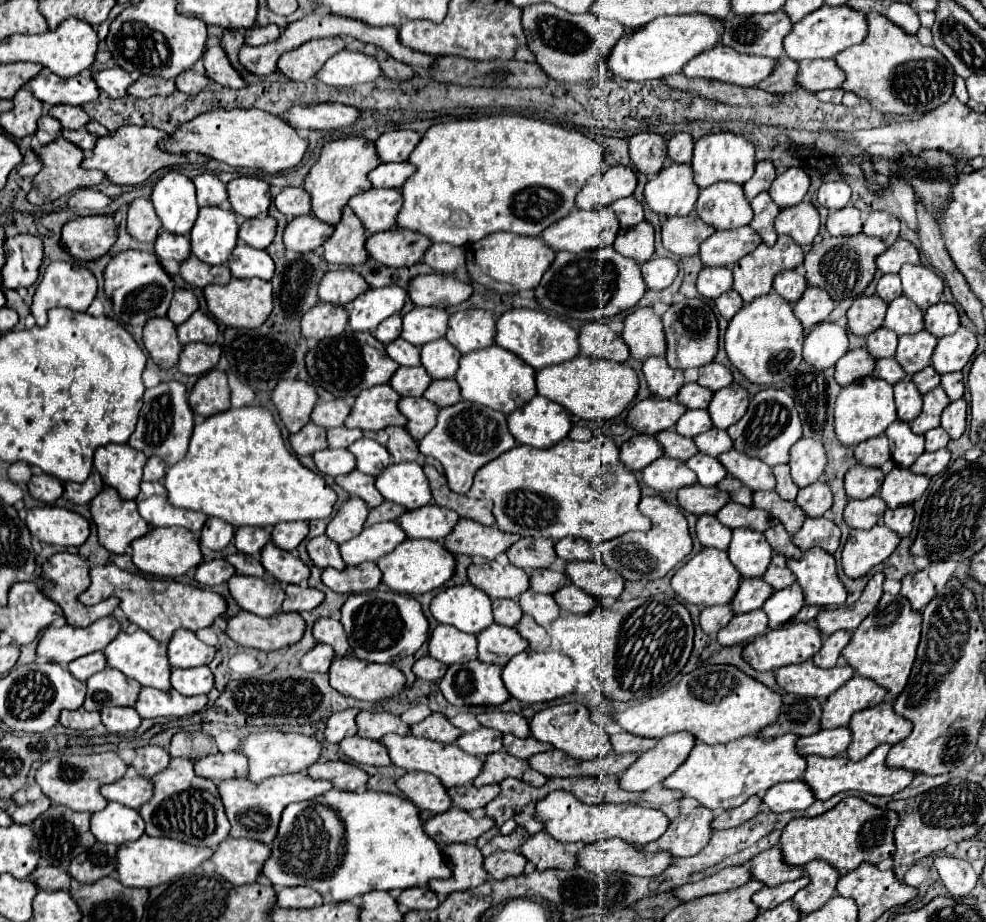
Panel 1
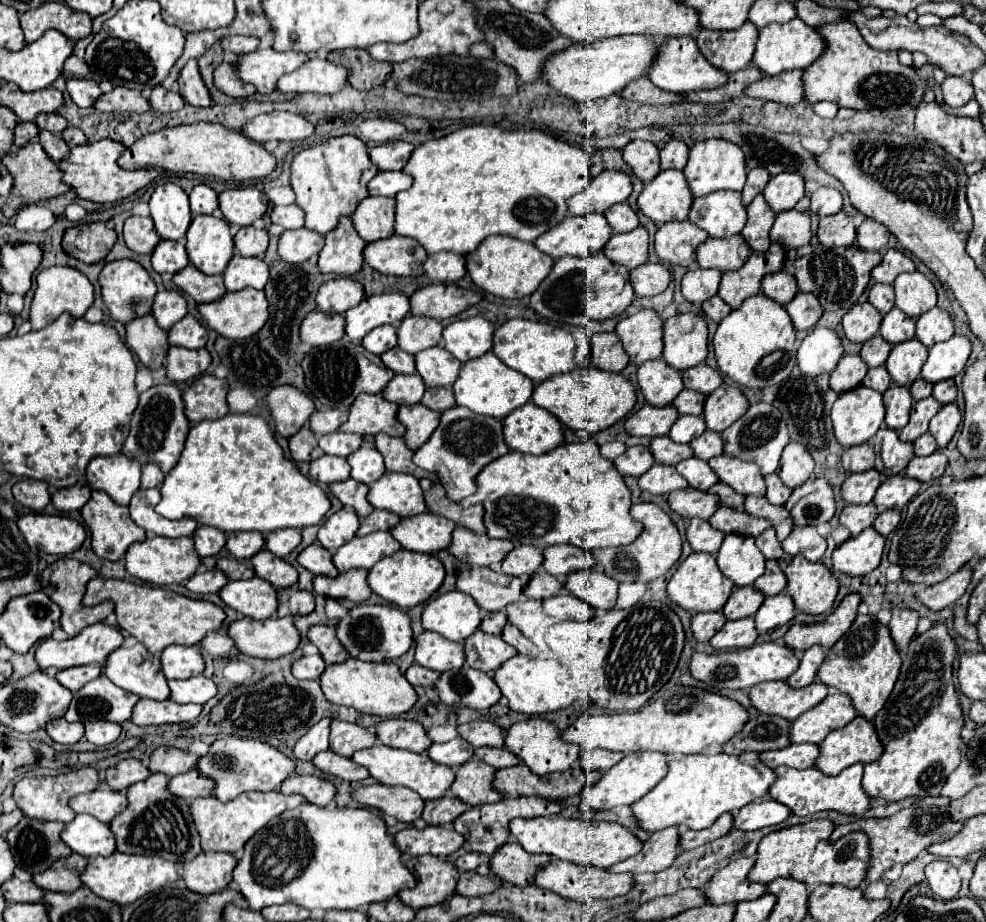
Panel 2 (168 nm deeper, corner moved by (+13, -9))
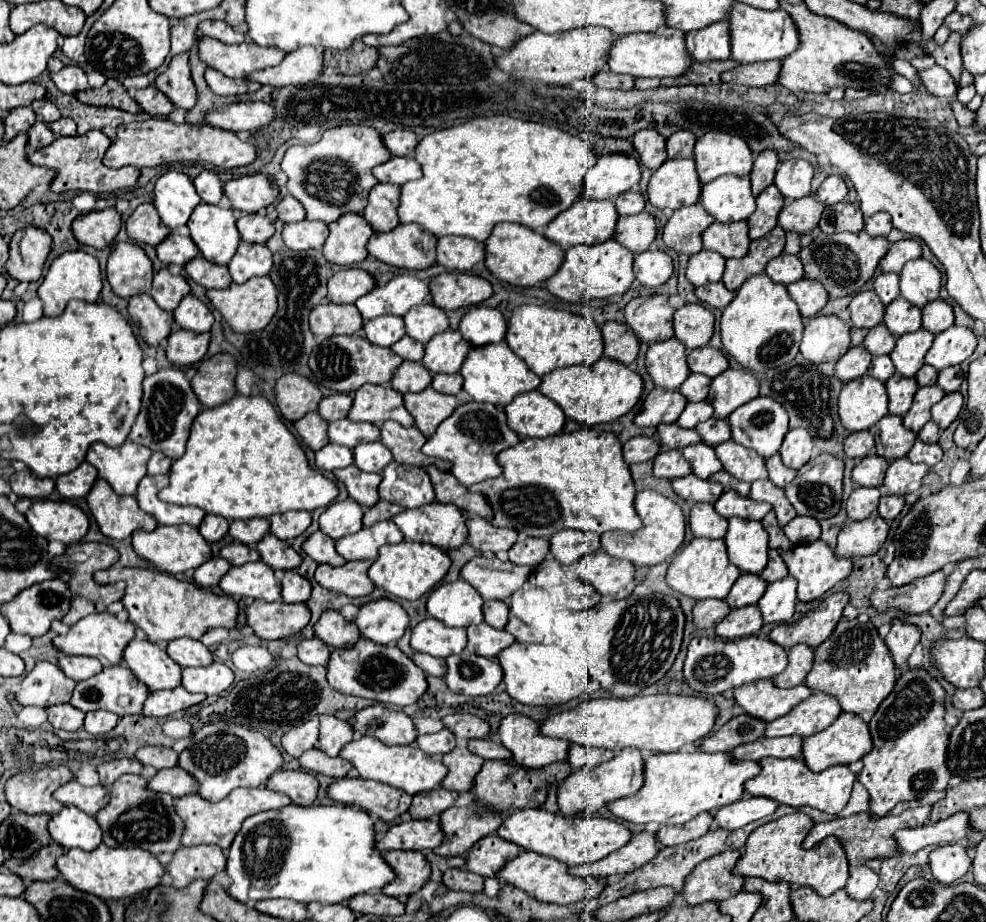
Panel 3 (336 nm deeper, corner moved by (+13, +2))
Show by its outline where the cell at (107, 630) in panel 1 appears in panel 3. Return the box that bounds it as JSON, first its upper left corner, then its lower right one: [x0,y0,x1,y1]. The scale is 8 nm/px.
[53,613,135,665]

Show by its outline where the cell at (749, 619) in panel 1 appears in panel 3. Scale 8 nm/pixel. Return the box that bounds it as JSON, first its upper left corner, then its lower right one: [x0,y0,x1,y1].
[715,605,763,639]

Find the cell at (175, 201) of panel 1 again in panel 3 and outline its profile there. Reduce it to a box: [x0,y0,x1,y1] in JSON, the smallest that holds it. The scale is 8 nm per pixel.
[155,171,201,227]

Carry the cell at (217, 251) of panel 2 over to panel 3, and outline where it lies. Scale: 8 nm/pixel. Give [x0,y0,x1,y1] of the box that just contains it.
[187,203,241,265]

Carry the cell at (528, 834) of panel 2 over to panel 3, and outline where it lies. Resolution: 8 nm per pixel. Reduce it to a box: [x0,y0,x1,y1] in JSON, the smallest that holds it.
[495,809,631,867]

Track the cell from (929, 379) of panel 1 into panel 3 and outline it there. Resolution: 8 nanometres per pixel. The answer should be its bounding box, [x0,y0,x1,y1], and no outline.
[917,365,937,387]

